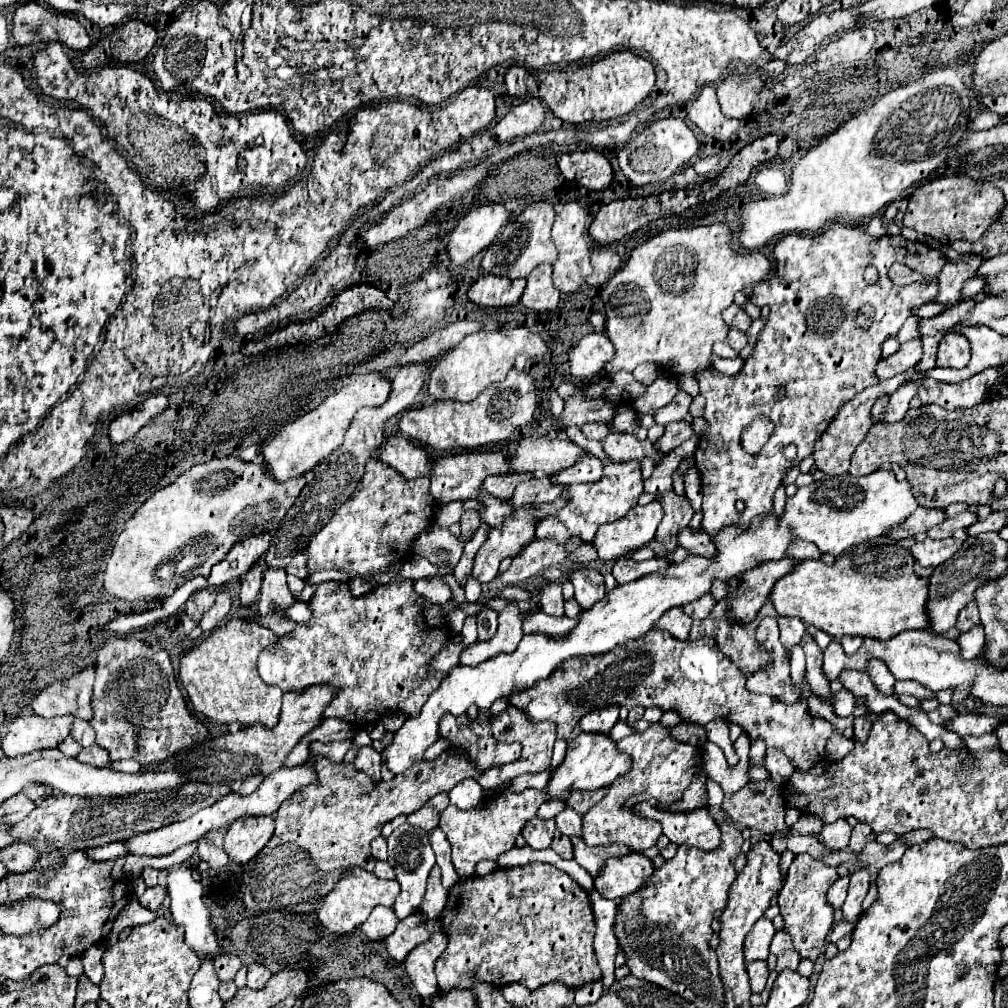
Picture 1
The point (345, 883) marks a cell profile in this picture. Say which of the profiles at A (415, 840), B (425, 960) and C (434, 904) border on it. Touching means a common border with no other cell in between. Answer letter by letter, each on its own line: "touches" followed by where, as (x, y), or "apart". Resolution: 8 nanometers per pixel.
A: touches (398, 893)
B: apart
C: apart

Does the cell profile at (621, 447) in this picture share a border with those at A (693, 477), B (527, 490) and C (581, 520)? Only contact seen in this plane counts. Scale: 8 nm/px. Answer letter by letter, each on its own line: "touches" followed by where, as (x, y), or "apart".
A: apart
B: apart
C: touches (625, 461)

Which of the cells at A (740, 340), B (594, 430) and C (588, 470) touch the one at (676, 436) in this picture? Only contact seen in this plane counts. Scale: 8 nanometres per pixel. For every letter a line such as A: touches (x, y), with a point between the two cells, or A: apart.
A: apart
B: apart
C: apart

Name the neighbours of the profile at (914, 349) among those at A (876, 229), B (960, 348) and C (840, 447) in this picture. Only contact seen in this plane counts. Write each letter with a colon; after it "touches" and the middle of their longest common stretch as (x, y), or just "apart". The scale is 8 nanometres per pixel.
A: apart
B: apart
C: touches (920, 357)

